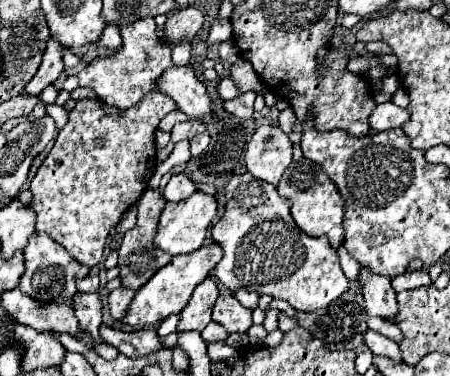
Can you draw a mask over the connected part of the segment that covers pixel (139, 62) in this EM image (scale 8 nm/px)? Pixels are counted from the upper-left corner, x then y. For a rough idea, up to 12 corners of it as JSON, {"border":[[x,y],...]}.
{"border":[[152,17],[120,27],[122,47],[78,83],[130,109],[174,67]]}

